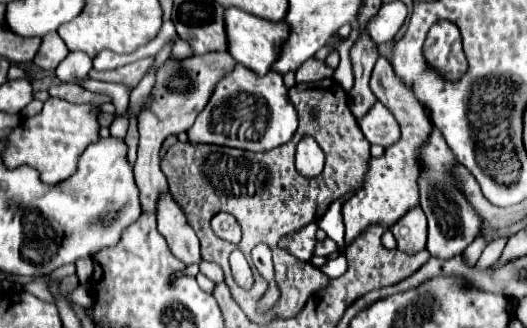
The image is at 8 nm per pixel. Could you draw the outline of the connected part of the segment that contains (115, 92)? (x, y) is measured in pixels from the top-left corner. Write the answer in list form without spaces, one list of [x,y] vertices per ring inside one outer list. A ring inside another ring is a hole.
[[[81,80],[79,86],[83,86],[85,90],[91,92],[101,92],[101,94],[109,94],[113,98],[113,104],[117,114],[124,114],[129,103],[129,88],[125,88],[123,84],[107,84],[107,82],[97,82],[97,80]]]

